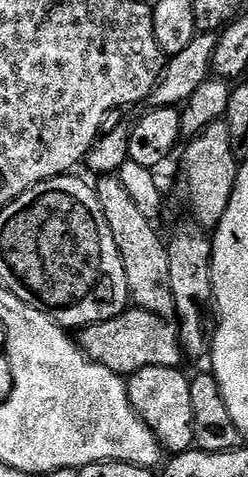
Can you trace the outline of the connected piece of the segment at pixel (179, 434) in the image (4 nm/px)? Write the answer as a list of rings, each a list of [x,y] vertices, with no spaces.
[[[146,367],[133,373],[126,380],[127,396],[133,409],[144,425],[157,437],[164,452],[177,456],[182,451],[190,451],[195,447],[193,437],[193,397],[191,396],[191,379],[182,375],[179,367]]]

